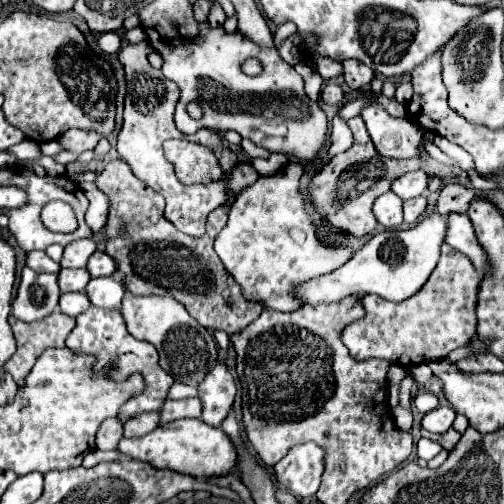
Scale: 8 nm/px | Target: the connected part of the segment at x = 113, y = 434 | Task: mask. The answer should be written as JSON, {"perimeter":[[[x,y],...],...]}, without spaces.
{"perimeter":[[[109,418],[101,422],[95,442],[99,450],[115,450],[121,438],[123,438],[123,424],[117,418]]]}

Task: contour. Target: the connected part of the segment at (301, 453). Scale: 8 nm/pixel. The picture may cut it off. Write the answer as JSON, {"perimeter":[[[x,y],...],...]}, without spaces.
{"perimeter":[[[313,442],[299,444],[291,448],[289,454],[273,466],[273,470],[275,480],[285,486],[293,496],[313,496],[321,482],[323,450]]]}

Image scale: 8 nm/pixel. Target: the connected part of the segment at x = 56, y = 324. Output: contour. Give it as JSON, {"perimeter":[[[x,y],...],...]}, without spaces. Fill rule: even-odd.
{"perimeter":[[[53,312],[41,322],[21,322],[15,316],[9,316],[9,324],[13,328],[17,340],[17,352],[5,362],[5,370],[13,376],[17,386],[25,384],[25,376],[31,372],[35,360],[47,348],[63,348],[67,336],[75,328],[75,318]]]}

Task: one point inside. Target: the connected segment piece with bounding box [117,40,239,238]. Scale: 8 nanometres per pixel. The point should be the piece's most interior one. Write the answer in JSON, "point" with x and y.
{"point":[150,103]}

